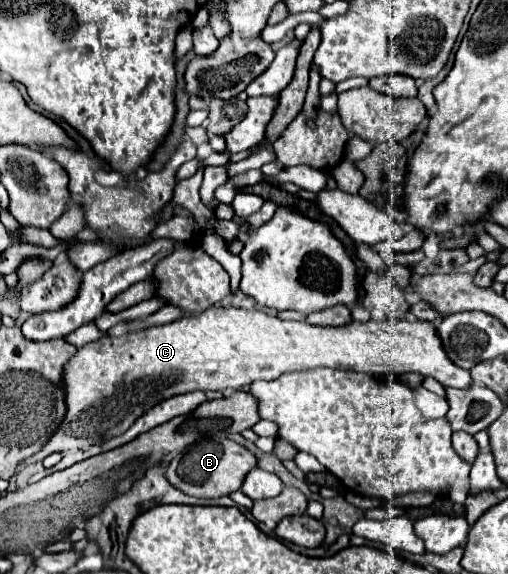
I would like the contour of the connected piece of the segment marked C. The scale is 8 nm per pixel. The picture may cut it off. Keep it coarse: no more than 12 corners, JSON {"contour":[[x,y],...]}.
{"contour":[[214,307],[68,361],[32,461],[120,437],[166,397],[286,371],[466,389],[432,321],[320,327]]}

